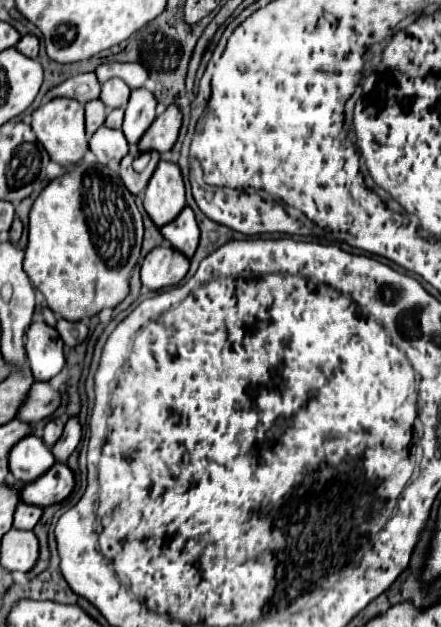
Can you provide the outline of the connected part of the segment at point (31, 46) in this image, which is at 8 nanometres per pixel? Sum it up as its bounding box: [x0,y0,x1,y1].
[16,34,38,58]

